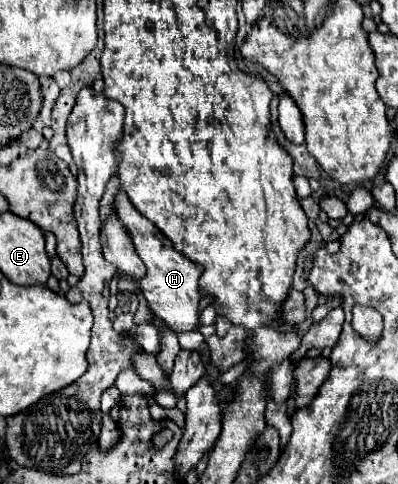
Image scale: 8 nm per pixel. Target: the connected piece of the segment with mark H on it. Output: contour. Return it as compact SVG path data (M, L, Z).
M123 190L115 194L115 212L117 212L117 218L123 222L123 226L127 228L139 258L147 266L147 274L141 280L141 290L143 290L145 300L149 302L149 308L155 312L157 318L165 320L177 332L195 330L199 326L197 308L199 308L201 296L199 296L197 282L201 276L201 268L189 262L183 254L179 254L173 248L173 244L157 230L157 226L137 212L137 208L131 204L131 200L127 198Z

